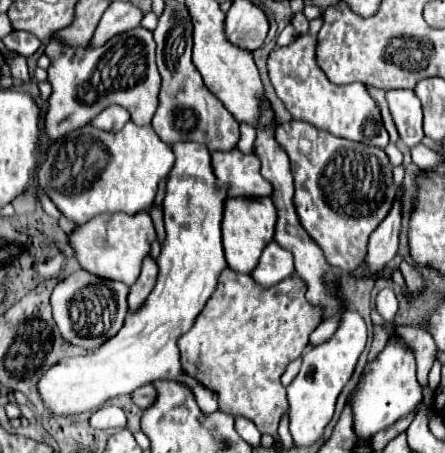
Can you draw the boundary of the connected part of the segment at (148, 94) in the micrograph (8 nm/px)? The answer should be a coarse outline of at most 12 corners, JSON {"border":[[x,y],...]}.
{"border":[[151,31],[93,51],[51,39],[51,141],[121,105],[151,125],[161,75]]}

